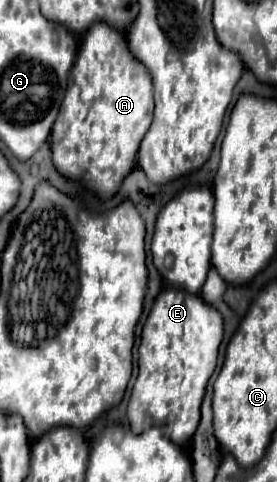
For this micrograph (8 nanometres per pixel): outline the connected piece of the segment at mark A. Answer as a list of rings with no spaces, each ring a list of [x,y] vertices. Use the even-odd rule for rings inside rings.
[[[95,22],[81,38],[77,60],[69,74],[67,92],[51,132],[53,162],[65,178],[77,178],[99,196],[113,196],[121,180],[131,172],[137,162],[139,144],[151,124],[153,112],[153,78],[143,62],[133,58],[127,48],[125,36],[105,22]]]

